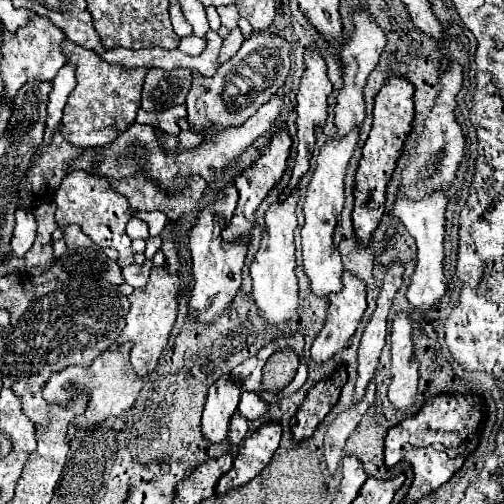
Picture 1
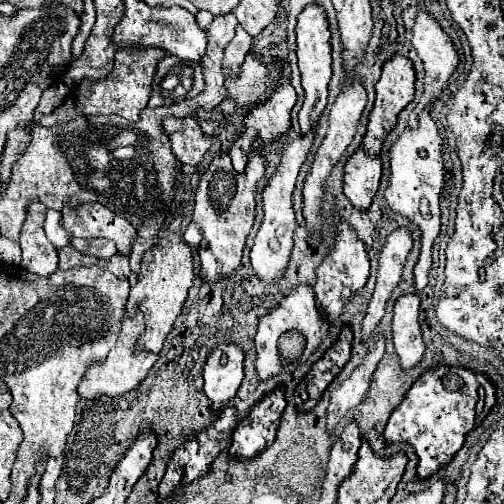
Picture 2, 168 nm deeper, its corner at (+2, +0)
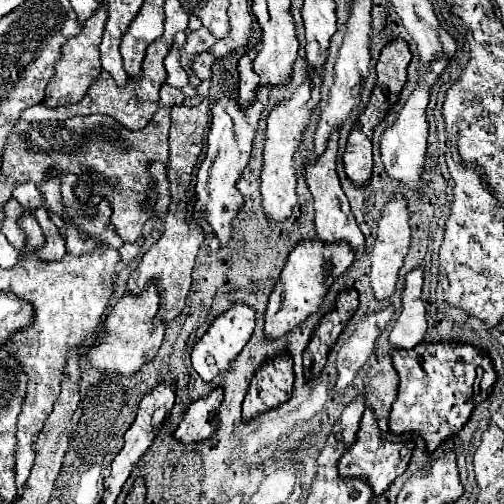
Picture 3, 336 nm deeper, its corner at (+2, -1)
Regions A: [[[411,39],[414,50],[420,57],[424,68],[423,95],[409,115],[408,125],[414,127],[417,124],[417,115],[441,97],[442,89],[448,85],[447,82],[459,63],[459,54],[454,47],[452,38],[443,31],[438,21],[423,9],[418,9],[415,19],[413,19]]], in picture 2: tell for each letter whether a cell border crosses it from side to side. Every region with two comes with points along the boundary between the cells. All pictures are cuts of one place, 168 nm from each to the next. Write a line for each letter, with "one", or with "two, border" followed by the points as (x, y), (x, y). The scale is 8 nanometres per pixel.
A: one

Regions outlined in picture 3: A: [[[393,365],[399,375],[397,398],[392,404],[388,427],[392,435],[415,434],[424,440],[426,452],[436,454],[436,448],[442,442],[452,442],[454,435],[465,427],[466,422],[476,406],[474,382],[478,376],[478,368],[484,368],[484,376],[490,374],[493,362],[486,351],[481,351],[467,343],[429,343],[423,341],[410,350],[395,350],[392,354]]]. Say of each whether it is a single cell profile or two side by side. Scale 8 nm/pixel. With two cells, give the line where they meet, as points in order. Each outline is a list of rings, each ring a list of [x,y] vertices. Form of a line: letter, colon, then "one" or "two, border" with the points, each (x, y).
A: one

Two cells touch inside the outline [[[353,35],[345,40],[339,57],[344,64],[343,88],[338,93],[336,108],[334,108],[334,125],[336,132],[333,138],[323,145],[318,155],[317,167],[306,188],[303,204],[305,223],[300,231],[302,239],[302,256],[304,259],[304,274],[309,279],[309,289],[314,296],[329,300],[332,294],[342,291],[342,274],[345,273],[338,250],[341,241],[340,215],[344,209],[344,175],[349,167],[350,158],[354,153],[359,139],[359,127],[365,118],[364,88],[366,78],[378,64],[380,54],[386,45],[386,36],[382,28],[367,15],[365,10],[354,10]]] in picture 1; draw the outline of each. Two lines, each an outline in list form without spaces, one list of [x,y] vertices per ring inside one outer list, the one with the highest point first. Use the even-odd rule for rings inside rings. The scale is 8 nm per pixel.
[[[354,10],[353,25],[355,26],[353,35],[345,40],[342,52],[339,57],[344,64],[343,69],[343,88],[338,93],[336,99],[336,108],[334,108],[334,125],[336,132],[333,135],[335,140],[342,139],[347,133],[361,127],[365,118],[365,102],[364,102],[364,88],[366,85],[366,78],[374,70],[378,64],[380,54],[383,47],[386,45],[386,36],[383,35],[382,28],[367,15],[365,10]]]
[[[359,128],[353,129],[342,139],[331,138],[320,149],[317,167],[306,188],[303,204],[305,223],[300,231],[304,274],[309,279],[309,289],[314,296],[329,300],[332,294],[342,291],[342,274],[345,273],[338,250],[341,241],[340,215],[344,209],[344,175],[349,167],[359,139]]]

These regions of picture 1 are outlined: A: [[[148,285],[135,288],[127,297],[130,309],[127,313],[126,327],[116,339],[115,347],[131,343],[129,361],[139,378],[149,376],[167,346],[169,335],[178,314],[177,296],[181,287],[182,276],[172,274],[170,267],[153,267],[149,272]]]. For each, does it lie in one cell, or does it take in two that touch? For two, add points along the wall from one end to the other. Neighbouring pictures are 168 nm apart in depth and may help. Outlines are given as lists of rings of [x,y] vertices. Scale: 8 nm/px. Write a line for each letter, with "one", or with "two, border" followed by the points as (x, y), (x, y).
A: one

